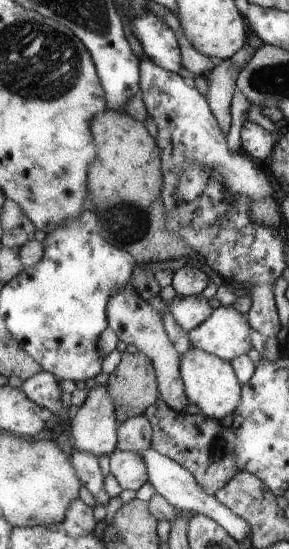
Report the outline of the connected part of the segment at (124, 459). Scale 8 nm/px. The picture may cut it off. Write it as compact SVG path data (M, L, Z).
M116 448L110 455L109 472L122 489L137 491L149 482L143 456L134 451L121 451Z

